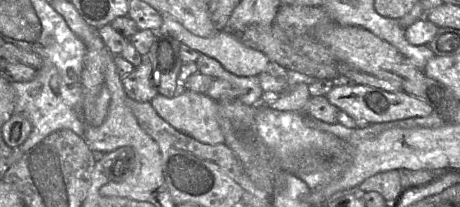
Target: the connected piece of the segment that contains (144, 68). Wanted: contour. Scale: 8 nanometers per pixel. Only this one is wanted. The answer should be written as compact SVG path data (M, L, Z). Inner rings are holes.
M148 54L142 56L142 62L128 75L121 77L127 97L138 102L150 102L158 95L152 79L152 64Z

